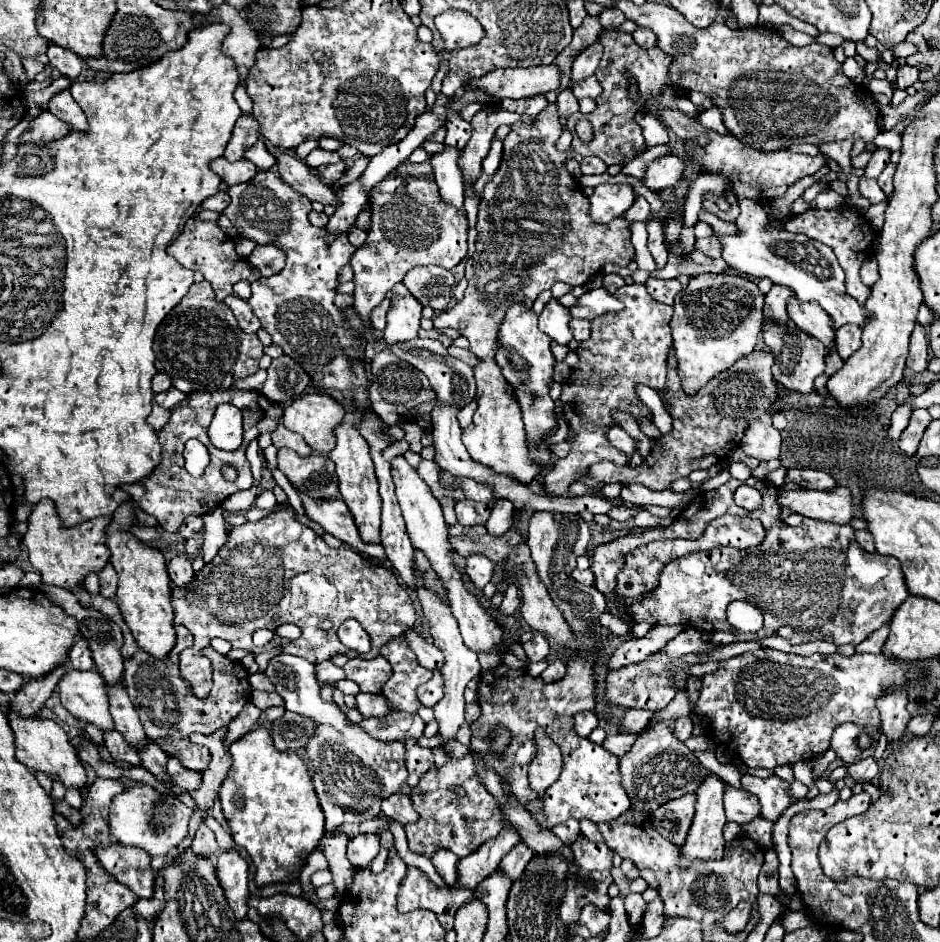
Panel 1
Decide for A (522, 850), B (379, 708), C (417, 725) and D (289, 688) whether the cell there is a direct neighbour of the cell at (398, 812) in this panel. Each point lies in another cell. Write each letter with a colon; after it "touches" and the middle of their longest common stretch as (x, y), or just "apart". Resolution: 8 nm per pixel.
A: apart
B: apart
C: apart
D: touches (386, 797)

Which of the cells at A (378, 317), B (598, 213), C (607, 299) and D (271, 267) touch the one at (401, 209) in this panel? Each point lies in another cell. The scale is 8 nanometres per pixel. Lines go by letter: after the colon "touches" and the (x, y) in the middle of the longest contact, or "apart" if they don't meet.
A: touches (372, 310)
B: apart
C: apart
D: apart

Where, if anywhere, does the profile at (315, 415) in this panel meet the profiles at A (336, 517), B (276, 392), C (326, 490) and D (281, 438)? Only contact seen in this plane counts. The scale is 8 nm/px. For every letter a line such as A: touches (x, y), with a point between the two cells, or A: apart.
A: apart
B: touches (294, 399)
C: touches (320, 452)
D: touches (297, 433)

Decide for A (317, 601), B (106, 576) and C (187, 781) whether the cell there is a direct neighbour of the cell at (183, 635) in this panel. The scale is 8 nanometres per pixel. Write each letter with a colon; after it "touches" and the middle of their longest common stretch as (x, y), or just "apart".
A: touches (202, 655)
B: touches (105, 597)
C: touches (184, 766)

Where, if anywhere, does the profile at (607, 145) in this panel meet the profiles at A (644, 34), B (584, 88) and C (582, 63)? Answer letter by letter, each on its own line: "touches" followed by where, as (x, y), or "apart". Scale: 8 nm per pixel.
A: touches (639, 45)
B: touches (600, 85)
C: touches (601, 55)

